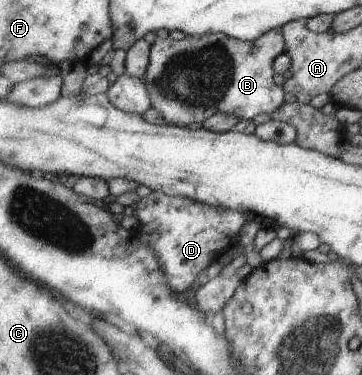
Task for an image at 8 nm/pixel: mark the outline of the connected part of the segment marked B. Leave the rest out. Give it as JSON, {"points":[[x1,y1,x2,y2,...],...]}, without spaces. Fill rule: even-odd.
{"points":[[280,29,270,30,268,33,265,33,263,36,260,36,254,41,240,41,231,37,226,36,226,34,206,34,203,36,192,36,186,37,182,41,172,40,168,37,166,39,158,38,153,44,151,44,151,52,149,59,149,66,147,69,146,77,144,78,146,89,148,90,148,95,151,101,151,107,153,107,163,118,166,124,177,125,180,127,186,127,189,124,203,124,208,118,214,117,216,114,223,113,228,114,234,117,237,117,240,121,248,121,253,119,255,116,261,114,274,113,274,110,280,108,284,104,284,96,287,96,287,93,283,90,282,87,277,86,274,83,274,70,272,68,275,59,285,53,285,41]]}

